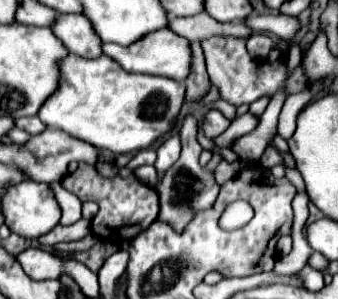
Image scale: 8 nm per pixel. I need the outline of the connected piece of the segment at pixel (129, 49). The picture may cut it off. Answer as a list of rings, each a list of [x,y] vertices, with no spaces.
[[[156,29],[142,39],[134,41],[132,45],[116,45],[116,43],[102,43],[102,55],[114,59],[120,63],[120,67],[128,73],[146,73],[146,75],[158,75],[158,77],[168,77],[174,81],[184,81],[190,73],[190,43],[172,33],[170,29]]]

